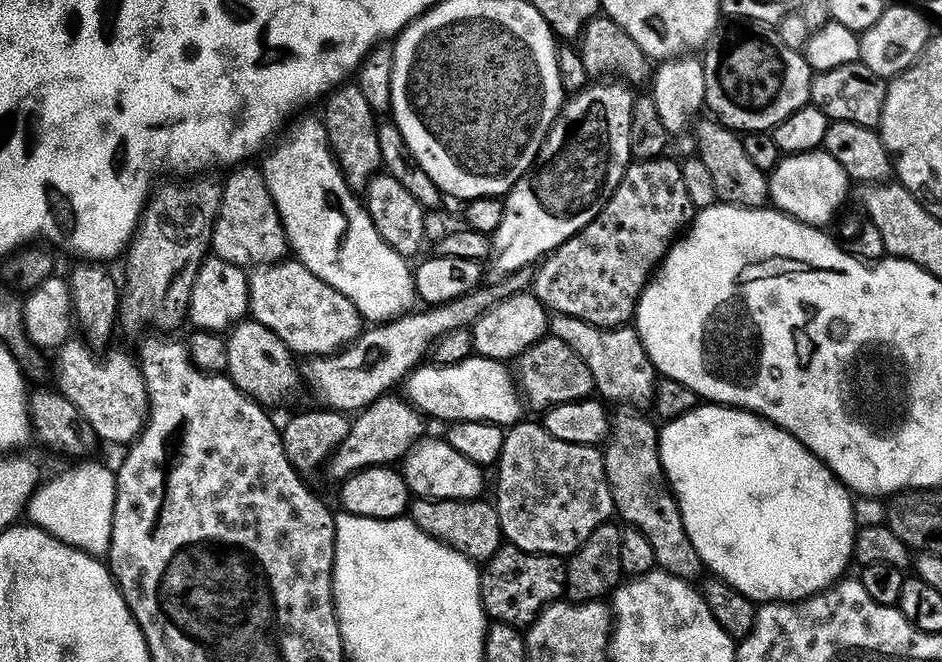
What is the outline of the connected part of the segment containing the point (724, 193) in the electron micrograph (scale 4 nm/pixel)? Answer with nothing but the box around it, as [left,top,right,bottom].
[694,118,770,208]

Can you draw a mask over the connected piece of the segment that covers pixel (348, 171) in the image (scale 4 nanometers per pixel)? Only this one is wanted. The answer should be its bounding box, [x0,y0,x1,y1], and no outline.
[326,82,384,190]

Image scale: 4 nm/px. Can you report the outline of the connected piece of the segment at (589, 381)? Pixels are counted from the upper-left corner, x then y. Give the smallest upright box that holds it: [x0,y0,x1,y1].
[518,335,596,410]

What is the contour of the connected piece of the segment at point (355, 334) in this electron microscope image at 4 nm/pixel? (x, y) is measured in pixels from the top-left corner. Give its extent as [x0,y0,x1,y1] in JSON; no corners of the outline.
[248,262,366,358]

